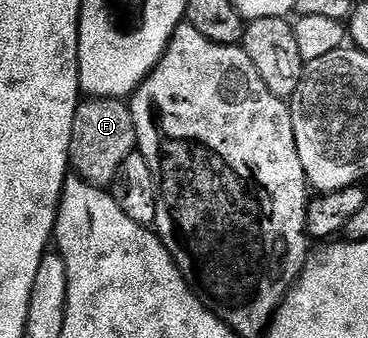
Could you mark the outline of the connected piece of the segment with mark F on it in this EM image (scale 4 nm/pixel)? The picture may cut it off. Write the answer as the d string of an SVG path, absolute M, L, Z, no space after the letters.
M86 97L79 102L70 142L70 167L77 178L93 187L109 188L124 157L135 154L137 145L136 125L132 125L132 113L123 100Z

